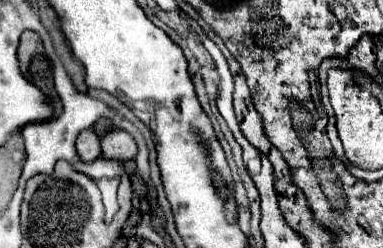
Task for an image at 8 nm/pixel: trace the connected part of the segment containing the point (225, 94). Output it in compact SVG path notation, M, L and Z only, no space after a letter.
M204 33L200 35L200 39L202 39L202 43L204 43L206 51L208 51L208 53L214 57L216 69L218 69L218 73L220 73L220 77L222 77L220 95L218 95L218 101L216 101L218 111L220 111L220 115L226 119L226 123L228 123L228 127L230 127L230 131L232 131L232 133L240 133L240 125L238 125L236 115L234 115L234 109L232 109L234 77L232 77L232 73L230 73L230 69L228 69L228 63L226 63L226 59L224 59L222 51L220 51L220 49L214 45L214 41L212 41L212 39L208 39Z

